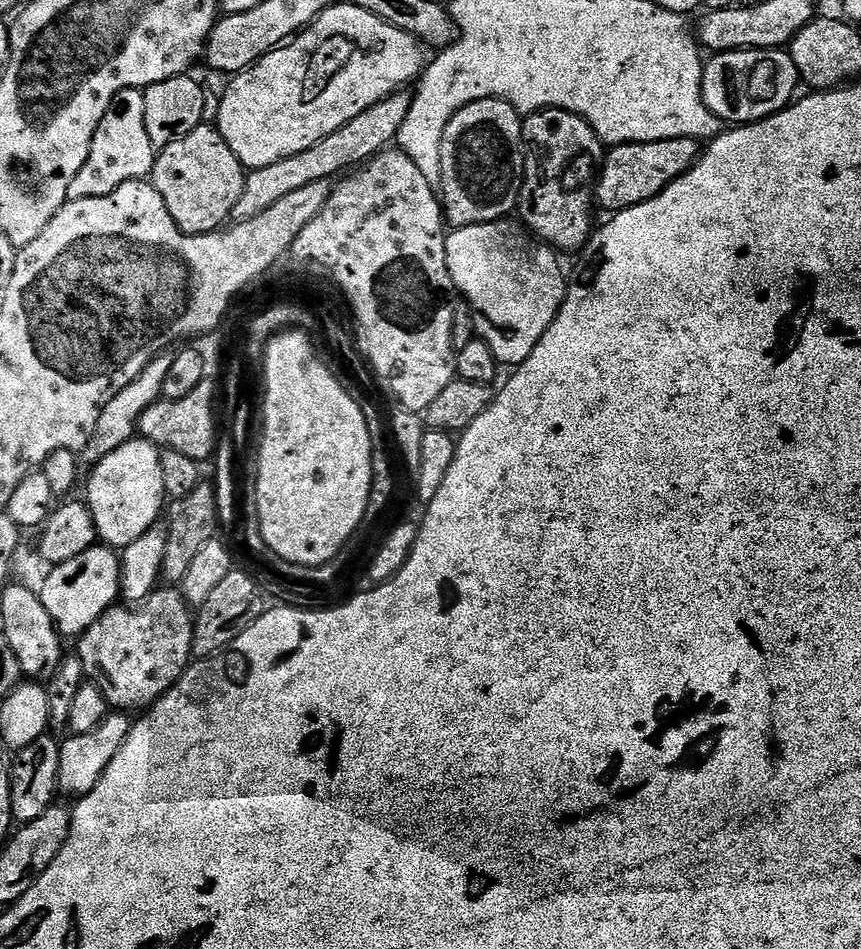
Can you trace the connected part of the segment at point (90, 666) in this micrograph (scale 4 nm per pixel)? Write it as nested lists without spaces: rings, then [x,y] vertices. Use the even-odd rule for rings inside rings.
[[[160,586],[143,604],[113,606],[79,637],[78,655],[85,677],[97,684],[116,710],[147,710],[160,700],[193,663],[194,612],[183,591]]]

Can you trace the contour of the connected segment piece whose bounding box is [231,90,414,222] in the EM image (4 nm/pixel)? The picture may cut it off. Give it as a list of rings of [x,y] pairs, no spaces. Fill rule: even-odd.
[[[408,90],[395,92],[382,102],[370,106],[370,110],[362,110],[358,118],[334,130],[334,134],[310,146],[310,150],[302,150],[302,154],[282,158],[282,162],[274,162],[271,166],[251,169],[244,177],[242,198],[238,198],[238,206],[234,206],[231,219],[239,222],[254,218],[256,214],[262,214],[262,210],[274,206],[274,202],[286,198],[286,194],[294,194],[294,190],[310,186],[310,182],[332,180],[357,166],[367,164],[372,157],[385,151],[395,141],[398,130],[402,130],[402,122],[406,122],[406,114],[410,114],[413,97],[413,93]]]

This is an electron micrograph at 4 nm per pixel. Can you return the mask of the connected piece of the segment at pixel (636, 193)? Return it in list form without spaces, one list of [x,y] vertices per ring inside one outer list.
[[[670,138],[658,142],[634,142],[617,144],[605,155],[598,173],[594,200],[597,205],[609,208],[615,214],[635,204],[646,202],[666,186],[670,186],[682,174],[686,174],[700,159],[702,148],[694,138]]]

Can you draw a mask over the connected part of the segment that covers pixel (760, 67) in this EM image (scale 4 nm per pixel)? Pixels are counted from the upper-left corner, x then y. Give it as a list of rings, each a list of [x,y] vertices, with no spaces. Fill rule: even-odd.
[[[743,48],[713,55],[711,59],[705,63],[702,78],[704,101],[719,120],[732,126],[754,124],[781,112],[793,103],[796,87],[802,84],[791,51],[784,48]]]

